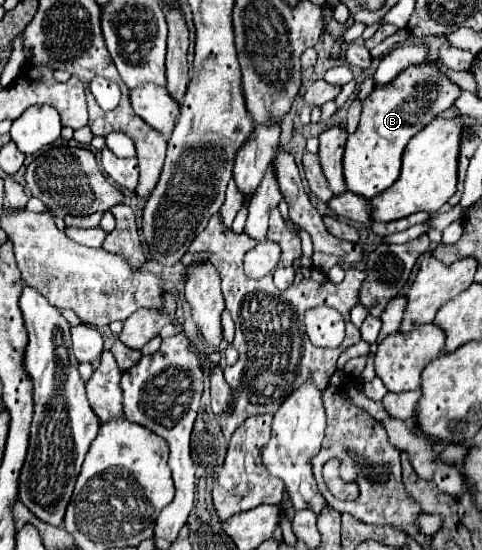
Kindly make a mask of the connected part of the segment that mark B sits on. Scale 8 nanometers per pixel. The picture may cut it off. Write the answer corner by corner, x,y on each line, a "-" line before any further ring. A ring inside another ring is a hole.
437,61
409,65
391,83
375,85
375,89
363,101
357,131
347,139
343,157
347,189
367,199
373,199
375,195
389,189
401,173
401,155
411,137
427,127
443,111
451,109
459,95
461,87
439,69

